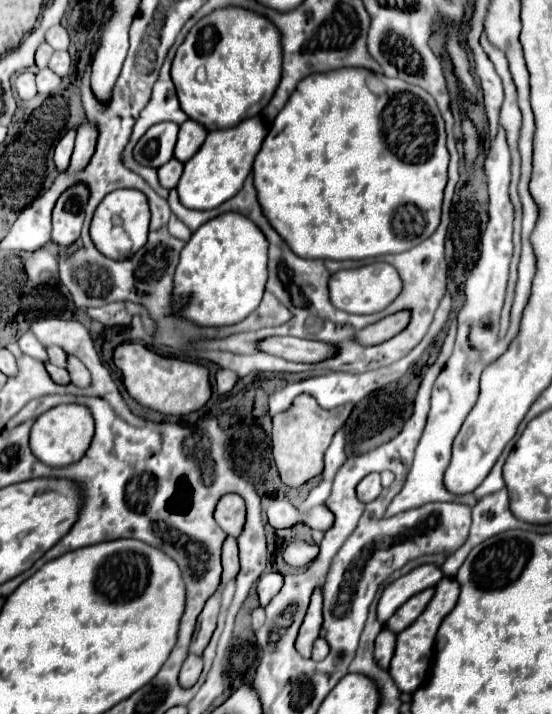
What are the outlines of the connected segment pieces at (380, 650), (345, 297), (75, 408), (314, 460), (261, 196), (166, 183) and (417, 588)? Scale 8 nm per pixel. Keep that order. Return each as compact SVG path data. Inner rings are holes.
M381 630L381 634L375 640L375 652L373 652L379 668L383 668L383 670L389 668L389 662L393 658L393 650L395 650L395 634Z
M373 262L361 268L339 270L329 278L329 298L331 304L349 314L373 314L387 308L401 292L401 278L397 270L387 262Z
M61 404L61 406L47 410L45 414L41 414L35 420L35 424L31 428L29 446L31 446L33 456L39 462L43 462L47 466L63 468L73 462L79 462L83 458L83 452L87 452L91 438L93 438L93 418L91 418L89 410L79 404Z
M301 394L295 398L291 408L283 414L273 416L273 440L271 440L271 450L273 450L273 460L279 472L279 478L285 486L289 488L299 488L307 480L319 476L323 472L323 454L331 444L331 438L335 432L345 424L345 420L351 414L353 404L345 404L333 410L323 410L315 398L309 394Z
M341 68L335 72L325 72L325 74L315 74L315 76L303 78L299 82L299 88L295 88L295 92L291 94L291 100L285 104L283 112L279 112L279 116L273 120L269 134L263 140L263 146L255 158L252 174L259 206L263 208L263 214L267 216L269 224L279 232L279 236L289 244L289 248L297 256L331 258L331 260L363 260L363 258L375 258L375 256L385 256L385 254L393 254L393 252L405 252L405 250L417 246L423 240L423 234L427 238L439 226L443 188L447 184L449 154L445 148L445 128L443 128L437 104L419 86L407 84L397 78L387 82L387 86L385 86L387 90L383 94L375 94L367 86L369 74L371 72L365 68ZM421 186L425 186L425 196L419 192Z
M169 160L167 164L163 164L163 168L157 170L157 174L159 174L159 184L161 184L163 188L167 188L167 190L175 188L177 182L179 182L179 178L181 178L181 172L183 172L183 164L177 162L177 160Z
M425 564L425 566L411 570L409 574L401 576L399 580L393 580L383 590L383 594L377 602L377 620L381 624L385 624L403 602L407 602L411 596L415 596L427 588L433 588L441 578L443 578L443 574L437 566Z

